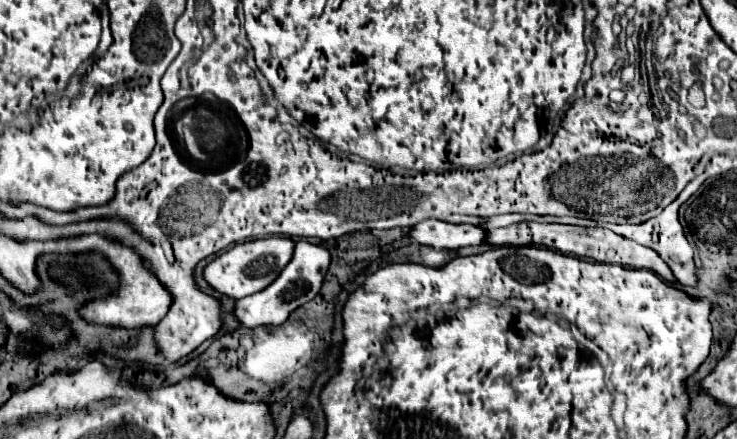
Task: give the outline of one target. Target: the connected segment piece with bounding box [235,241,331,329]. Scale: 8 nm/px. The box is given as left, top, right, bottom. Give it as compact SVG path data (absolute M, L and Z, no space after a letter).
M297 241L293 259L281 271L281 275L263 291L237 301L235 315L241 323L241 327L253 329L257 325L281 325L289 317L291 311L305 305L307 301L311 301L319 293L319 289L323 285L323 277L329 269L329 263L331 263L331 253L325 247L313 245L309 241Z

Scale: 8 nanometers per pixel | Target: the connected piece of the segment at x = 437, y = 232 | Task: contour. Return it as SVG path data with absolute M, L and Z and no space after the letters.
M425 219L411 229L411 237L421 245L435 249L459 249L487 243L487 231L477 225L451 225L437 219Z

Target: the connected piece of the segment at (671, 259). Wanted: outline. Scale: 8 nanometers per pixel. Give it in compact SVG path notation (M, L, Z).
M698 173L697 177L681 191L681 195L671 203L671 205L667 205L665 207L665 211L661 213L661 215L657 215L657 217L653 217L651 221L645 221L645 223L639 223L639 225L630 225L630 224L606 224L608 229L611 231L615 231L617 235L623 235L623 237L627 237L627 239L633 239L633 241L639 241L641 245L647 245L649 249L655 249L655 253L659 253L659 257L663 257L663 261L667 261L667 265L671 267L671 271L673 271L673 275L675 275L675 279L681 283L681 285L697 285L697 275L695 275L695 263L693 263L693 247L691 247L691 243L687 241L687 237L685 237L685 231L683 231L683 227L681 227L681 223L679 223L679 207L701 187L701 183L705 181L705 179L699 179L699 175L702 173Z

